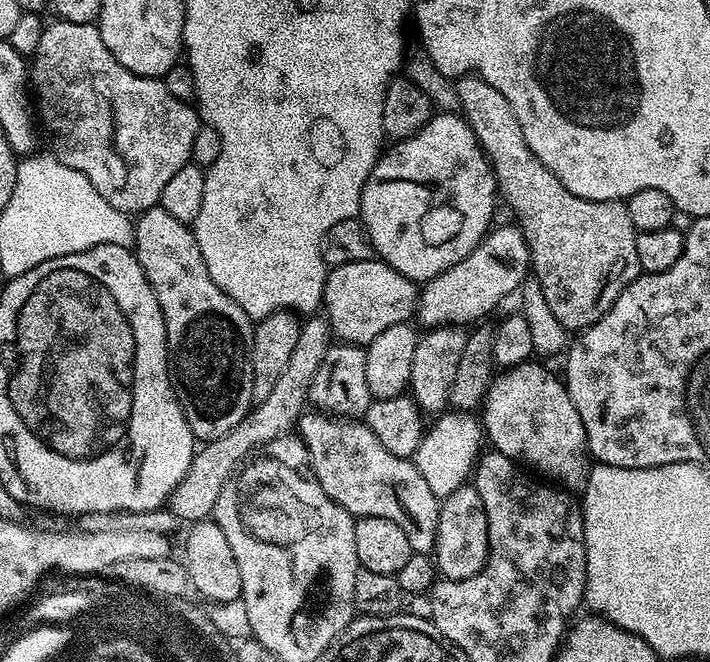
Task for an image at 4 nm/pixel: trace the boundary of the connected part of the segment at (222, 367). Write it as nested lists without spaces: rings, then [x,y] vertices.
[[[159,206],[139,213],[134,220],[136,260],[146,274],[146,282],[162,306],[162,318],[166,322],[168,339],[168,367],[172,377],[172,389],[180,403],[182,414],[197,441],[207,442],[222,438],[247,412],[254,407],[254,374],[252,373],[252,334],[254,321],[210,278],[202,250],[198,250],[195,231],[189,225],[178,222]]]

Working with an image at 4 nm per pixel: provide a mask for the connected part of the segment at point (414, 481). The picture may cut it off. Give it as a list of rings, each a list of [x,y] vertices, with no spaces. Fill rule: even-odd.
[[[312,410],[305,411],[300,417],[298,435],[308,447],[311,475],[322,486],[322,490],[326,490],[331,500],[341,504],[354,518],[373,515],[393,521],[409,538],[413,552],[428,554],[435,549],[440,500],[434,490],[430,490],[426,478],[422,478],[420,469],[409,457],[390,454],[390,450],[386,450],[386,446],[382,446],[382,442],[374,438],[368,425],[363,422],[352,418],[333,418],[331,415],[317,414]]]

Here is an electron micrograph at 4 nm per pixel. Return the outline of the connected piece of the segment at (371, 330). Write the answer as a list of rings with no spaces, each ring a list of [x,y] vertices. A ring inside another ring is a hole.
[[[379,258],[362,262],[346,262],[332,268],[324,279],[322,312],[333,337],[346,344],[366,346],[382,330],[409,323],[418,308],[417,281],[406,278]]]

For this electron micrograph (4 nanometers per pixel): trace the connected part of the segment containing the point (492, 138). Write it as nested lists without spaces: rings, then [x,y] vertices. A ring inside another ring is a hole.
[[[475,74],[459,77],[454,85],[459,111],[474,130],[480,148],[492,166],[499,195],[516,215],[514,224],[524,235],[531,275],[541,283],[547,305],[558,322],[569,333],[579,333],[601,320],[614,306],[618,294],[622,294],[622,290],[626,290],[626,286],[630,286],[630,282],[641,275],[637,231],[634,222],[630,222],[627,203],[622,200],[587,200],[578,198],[578,194],[570,194],[570,190],[566,190],[566,186],[562,186],[562,182],[558,182],[558,178],[554,178],[554,174],[550,174],[550,170],[538,162],[534,150],[530,150],[524,141],[518,118],[514,118],[514,110],[510,110],[510,102],[506,102],[506,94],[494,90],[490,82]]]

